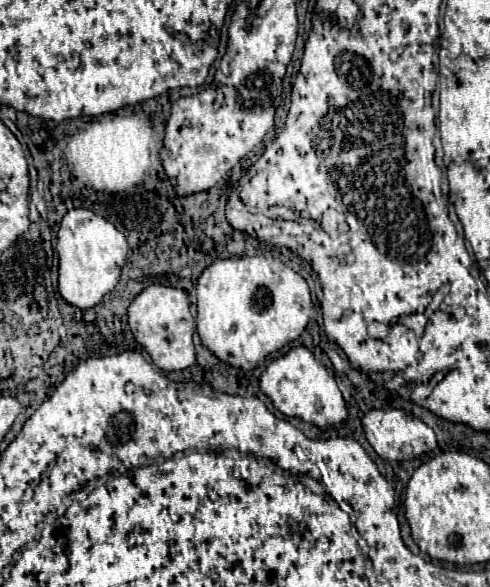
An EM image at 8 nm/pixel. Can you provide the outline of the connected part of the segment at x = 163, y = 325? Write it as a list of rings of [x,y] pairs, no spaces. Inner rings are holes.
[[[152,284],[144,288],[128,306],[128,326],[136,342],[150,354],[152,362],[160,370],[184,370],[196,362],[192,344],[196,322],[190,314],[188,296],[182,290],[162,284]]]

